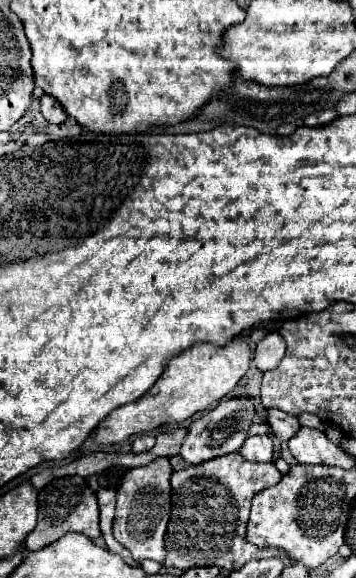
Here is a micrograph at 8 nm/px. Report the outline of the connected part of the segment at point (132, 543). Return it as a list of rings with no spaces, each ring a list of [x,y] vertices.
[[[155,458],[147,466],[131,468],[117,490],[117,510],[113,522],[113,536],[119,544],[123,544],[135,560],[155,560],[163,562],[167,556],[165,550],[165,534],[171,514],[171,478],[173,468],[169,458]]]

